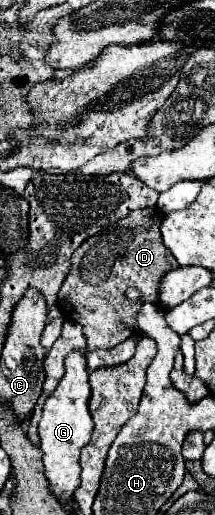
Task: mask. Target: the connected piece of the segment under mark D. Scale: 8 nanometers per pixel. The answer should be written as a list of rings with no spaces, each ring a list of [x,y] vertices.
[[[158,208],[132,210],[126,218],[110,226],[108,232],[90,236],[72,254],[72,270],[60,288],[58,306],[66,320],[84,328],[90,350],[114,348],[128,338],[142,336],[136,324],[136,314],[142,304],[128,302],[124,290],[136,286],[142,292],[142,300],[158,304],[162,276],[178,268],[178,262],[174,262],[174,256],[162,242],[160,224],[162,212]]]

